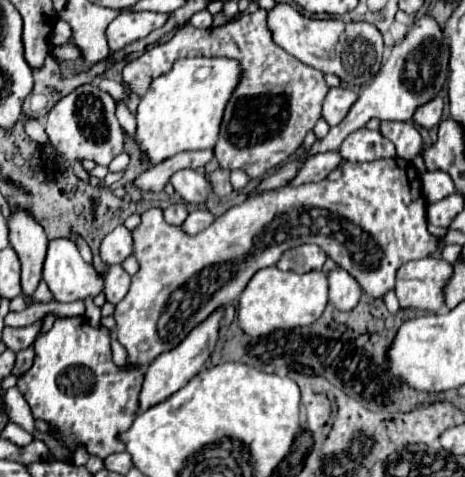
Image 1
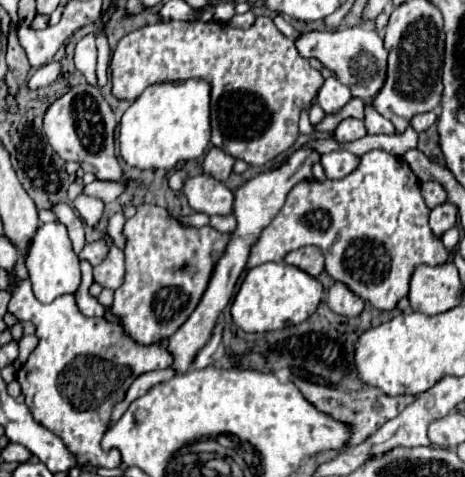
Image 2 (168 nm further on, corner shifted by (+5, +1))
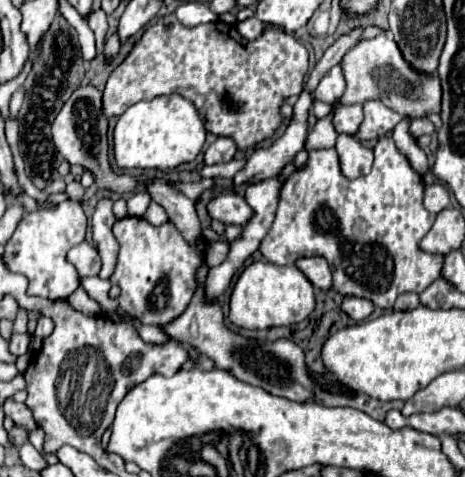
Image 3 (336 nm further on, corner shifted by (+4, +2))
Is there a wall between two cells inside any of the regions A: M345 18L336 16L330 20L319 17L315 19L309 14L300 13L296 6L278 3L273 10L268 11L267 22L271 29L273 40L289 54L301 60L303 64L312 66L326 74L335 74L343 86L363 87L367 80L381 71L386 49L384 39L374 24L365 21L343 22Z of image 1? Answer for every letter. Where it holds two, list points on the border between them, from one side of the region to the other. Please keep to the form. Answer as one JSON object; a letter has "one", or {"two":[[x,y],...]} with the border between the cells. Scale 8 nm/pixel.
{"A":"one"}

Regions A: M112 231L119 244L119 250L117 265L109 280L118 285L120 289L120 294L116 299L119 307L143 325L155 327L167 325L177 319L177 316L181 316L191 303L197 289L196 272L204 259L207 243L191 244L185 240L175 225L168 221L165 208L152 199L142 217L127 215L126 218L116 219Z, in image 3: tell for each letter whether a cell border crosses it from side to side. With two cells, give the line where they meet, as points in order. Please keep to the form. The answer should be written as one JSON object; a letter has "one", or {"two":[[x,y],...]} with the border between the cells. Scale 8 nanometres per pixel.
{"A":{"two":[[142,217],[155,225],[167,221]]}}

